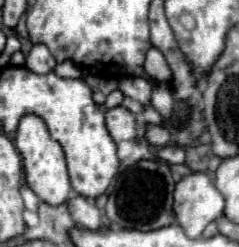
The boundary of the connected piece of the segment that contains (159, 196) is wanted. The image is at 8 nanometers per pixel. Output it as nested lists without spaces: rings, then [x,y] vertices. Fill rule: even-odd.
[[[140,160],[136,166],[130,166],[124,170],[118,180],[114,192],[108,196],[106,204],[106,214],[112,222],[112,228],[134,228],[134,230],[158,230],[166,228],[174,222],[174,178],[170,172],[170,166],[162,160]],[[122,204],[122,206],[120,206]],[[120,208],[122,208],[122,220],[120,220]]]

